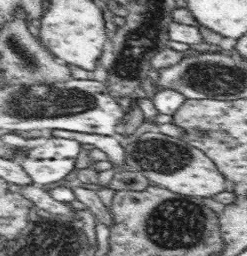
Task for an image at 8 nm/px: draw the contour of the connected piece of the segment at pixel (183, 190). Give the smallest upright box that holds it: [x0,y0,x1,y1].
[144,146,230,198]

